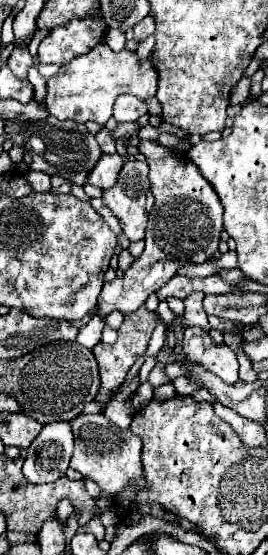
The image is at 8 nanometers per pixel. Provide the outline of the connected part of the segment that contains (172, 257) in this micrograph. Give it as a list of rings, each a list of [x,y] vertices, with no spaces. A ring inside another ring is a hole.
[[[144,139],[138,149],[146,155],[146,163],[150,167],[150,191],[156,201],[148,215],[144,253],[130,265],[124,277],[116,277],[102,287],[98,297],[98,315],[102,319],[112,311],[122,311],[124,315],[138,311],[152,293],[176,275],[178,267],[212,259],[220,243],[224,207],[214,187],[200,175],[200,169],[190,159],[176,157],[172,149],[158,145],[156,141]]]

